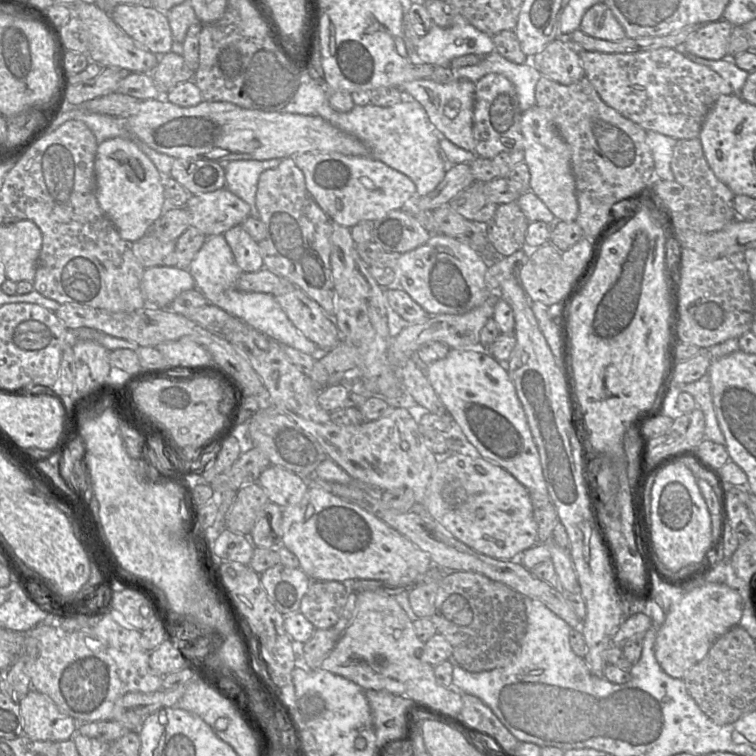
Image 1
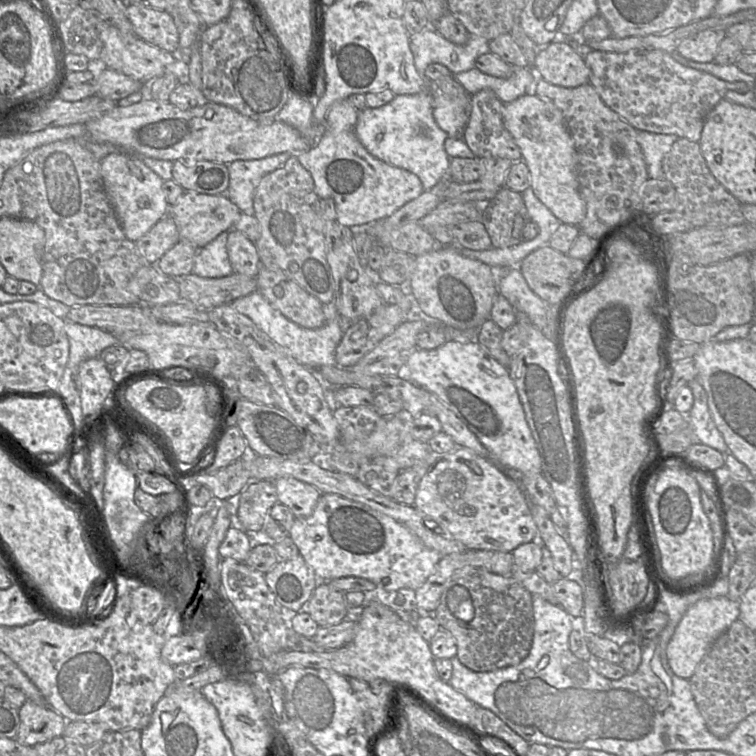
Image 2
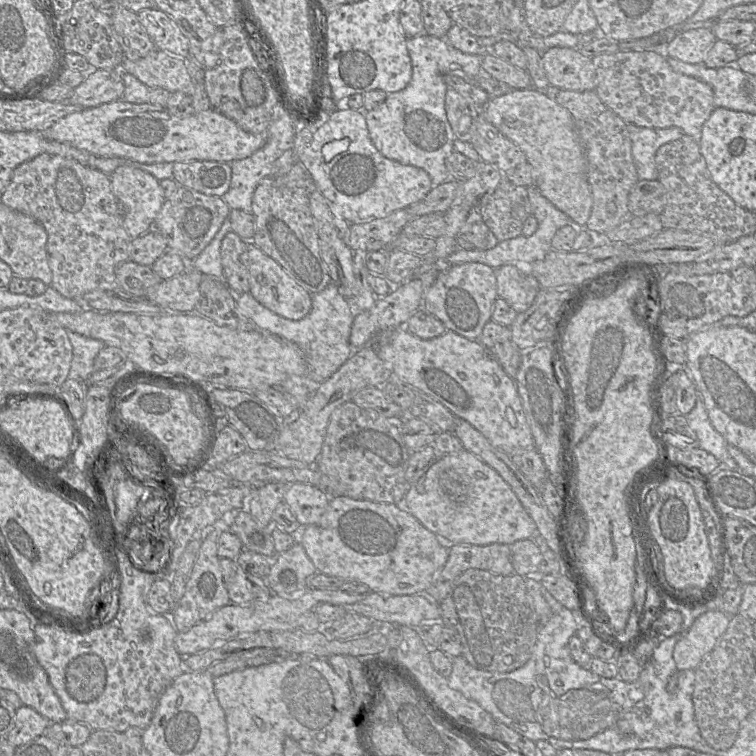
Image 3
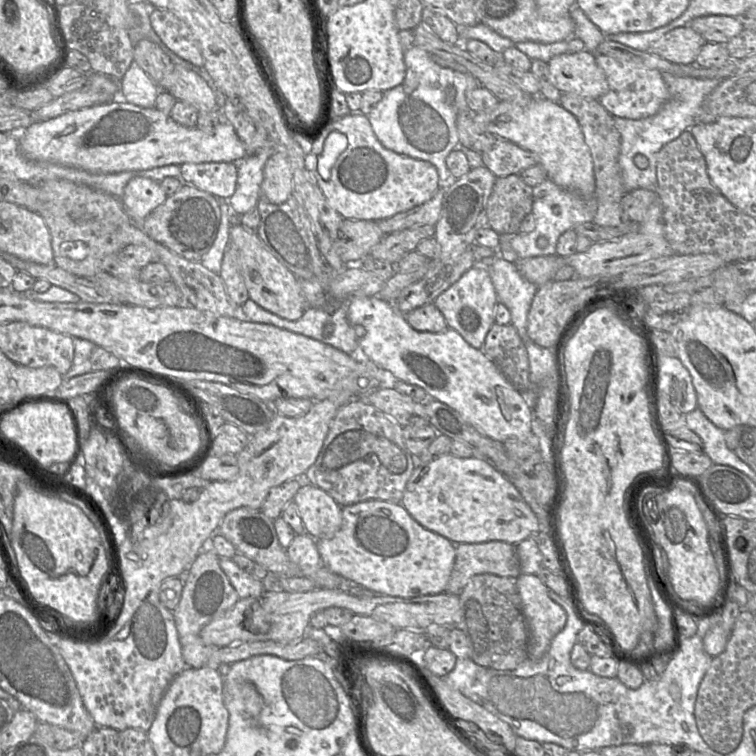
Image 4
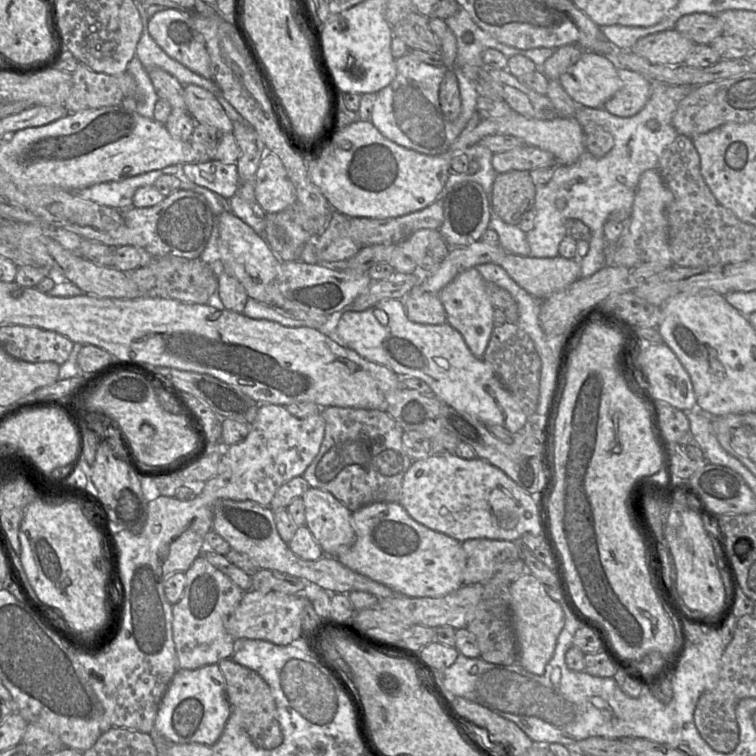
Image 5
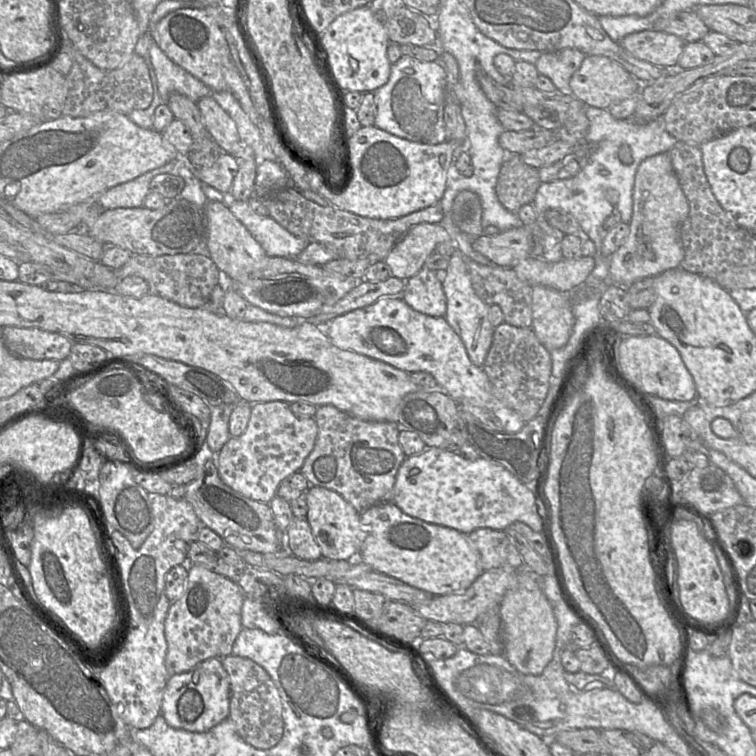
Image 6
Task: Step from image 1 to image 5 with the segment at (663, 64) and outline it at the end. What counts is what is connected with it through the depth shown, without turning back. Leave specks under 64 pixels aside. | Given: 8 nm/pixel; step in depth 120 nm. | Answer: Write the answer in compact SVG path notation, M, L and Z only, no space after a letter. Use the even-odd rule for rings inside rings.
M622 68L618 69L618 77L620 88L603 108L619 117L632 117L648 102L652 81L638 72Z

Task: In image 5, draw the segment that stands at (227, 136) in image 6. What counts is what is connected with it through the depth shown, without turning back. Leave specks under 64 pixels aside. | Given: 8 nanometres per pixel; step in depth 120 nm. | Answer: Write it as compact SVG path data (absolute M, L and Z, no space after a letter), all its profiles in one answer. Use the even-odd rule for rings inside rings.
M195 84L184 85L184 100L195 123L212 126L220 134L232 133L233 122L211 92Z

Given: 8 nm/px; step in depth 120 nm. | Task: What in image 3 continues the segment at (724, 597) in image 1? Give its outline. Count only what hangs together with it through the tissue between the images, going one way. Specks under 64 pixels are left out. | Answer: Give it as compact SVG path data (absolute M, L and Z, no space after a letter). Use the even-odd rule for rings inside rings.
M710 610L697 617L674 646L677 669L694 670L725 633L731 617L722 610Z

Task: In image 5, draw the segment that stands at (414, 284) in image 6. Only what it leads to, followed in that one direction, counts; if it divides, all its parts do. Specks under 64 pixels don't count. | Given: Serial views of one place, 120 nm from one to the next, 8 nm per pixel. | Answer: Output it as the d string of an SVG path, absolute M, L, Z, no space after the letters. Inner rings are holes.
M419 283L399 300L404 303L408 319L414 323L441 325L447 321L439 295L424 291Z

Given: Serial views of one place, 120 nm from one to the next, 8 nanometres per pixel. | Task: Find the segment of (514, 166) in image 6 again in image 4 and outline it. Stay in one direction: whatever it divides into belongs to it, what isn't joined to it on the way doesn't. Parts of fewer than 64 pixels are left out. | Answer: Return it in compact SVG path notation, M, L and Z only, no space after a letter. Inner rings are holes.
M519 174L496 177L486 206L488 226L499 235L515 235L520 232L524 218L533 207L533 187L527 185Z

